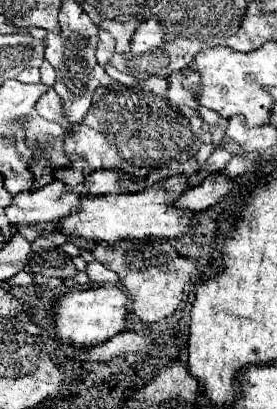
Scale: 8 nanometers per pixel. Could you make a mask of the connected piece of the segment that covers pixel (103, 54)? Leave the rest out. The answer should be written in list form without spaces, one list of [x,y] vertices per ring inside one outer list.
[[[99,31],[99,43],[97,43],[99,65],[105,65],[113,53],[115,53],[115,39],[107,31]]]

